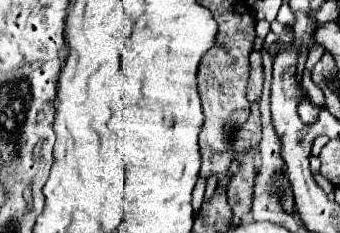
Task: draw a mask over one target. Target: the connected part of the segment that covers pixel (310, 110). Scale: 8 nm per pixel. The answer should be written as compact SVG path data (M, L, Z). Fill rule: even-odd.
M301 102L301 106L299 106L299 116L301 116L301 120L303 120L305 124L311 124L311 122L317 120L317 110L315 110L315 106L313 106L311 102Z

